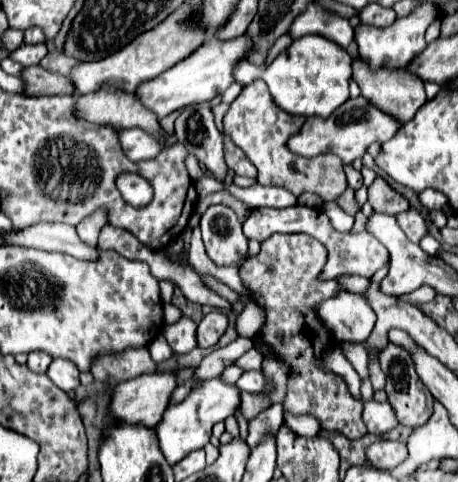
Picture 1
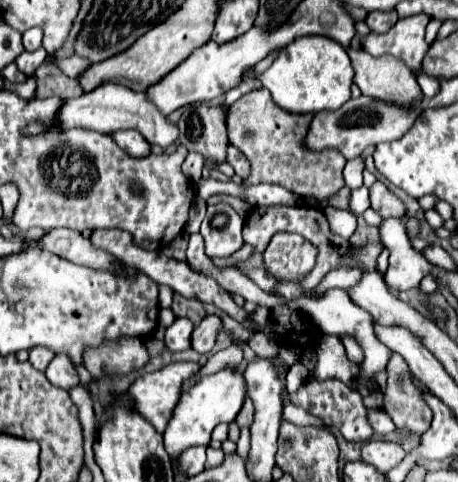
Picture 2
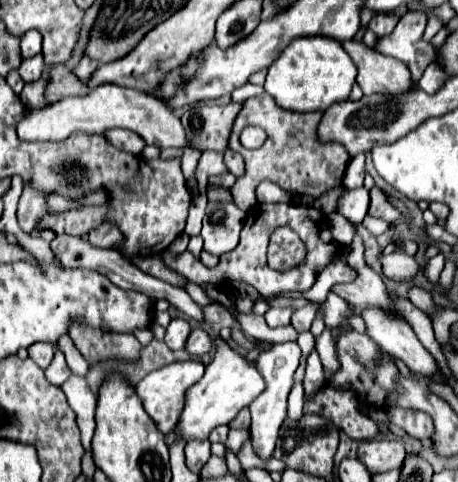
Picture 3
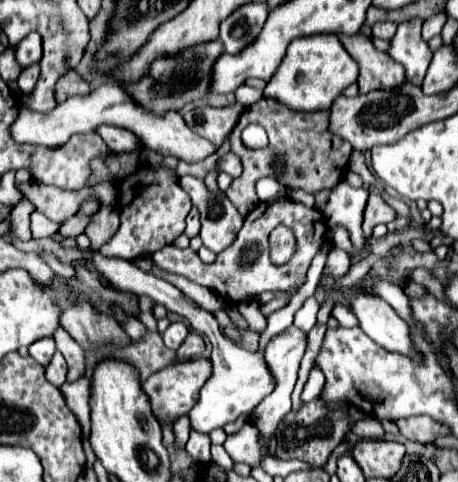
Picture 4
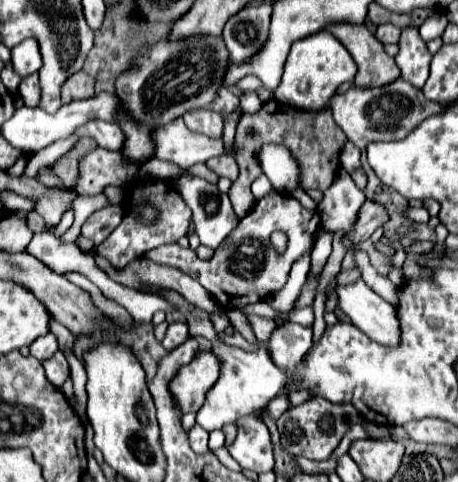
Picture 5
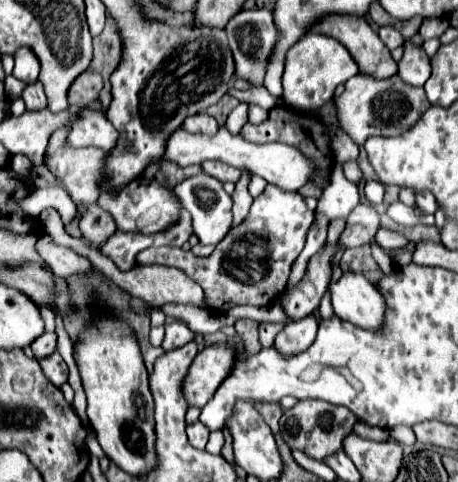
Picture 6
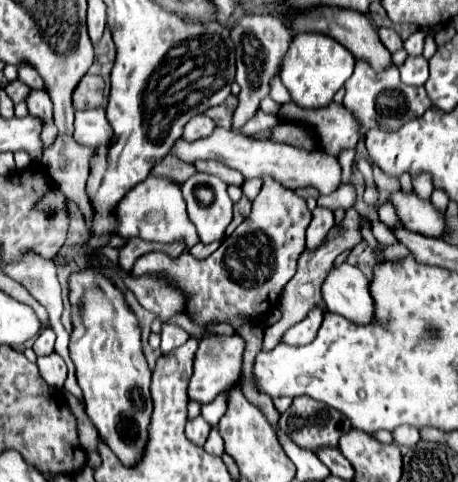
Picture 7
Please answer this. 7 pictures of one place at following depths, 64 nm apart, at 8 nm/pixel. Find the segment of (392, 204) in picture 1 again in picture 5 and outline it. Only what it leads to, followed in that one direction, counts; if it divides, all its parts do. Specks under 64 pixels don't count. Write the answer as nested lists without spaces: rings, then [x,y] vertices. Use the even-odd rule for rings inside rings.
[[[364,202],[360,212],[358,212],[358,220],[354,224],[354,228],[346,234],[346,238],[356,246],[362,244],[364,240],[368,240],[376,228],[380,228],[384,222],[388,222],[388,214],[386,208],[376,204],[376,202]]]

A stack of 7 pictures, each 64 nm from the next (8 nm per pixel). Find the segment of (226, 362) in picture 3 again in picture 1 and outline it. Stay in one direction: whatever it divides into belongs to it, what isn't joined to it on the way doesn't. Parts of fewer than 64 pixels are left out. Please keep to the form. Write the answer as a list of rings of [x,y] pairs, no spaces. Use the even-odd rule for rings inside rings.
[[[220,376],[212,380],[204,380],[182,402],[172,404],[164,414],[164,420],[156,428],[160,438],[160,450],[166,456],[168,464],[174,466],[188,452],[204,448],[210,442],[212,426],[216,422],[224,422],[228,416],[234,416],[238,408],[240,408],[240,390],[234,384],[224,384]]]

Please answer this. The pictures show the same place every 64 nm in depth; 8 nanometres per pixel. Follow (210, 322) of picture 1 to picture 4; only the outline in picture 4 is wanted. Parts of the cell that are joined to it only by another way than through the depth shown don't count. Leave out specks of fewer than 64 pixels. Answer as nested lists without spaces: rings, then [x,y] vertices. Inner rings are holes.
[[[190,332],[188,338],[184,340],[184,344],[176,350],[176,356],[178,356],[176,362],[186,362],[190,358],[198,358],[202,354],[202,350],[204,350],[202,336],[196,334],[196,332]]]

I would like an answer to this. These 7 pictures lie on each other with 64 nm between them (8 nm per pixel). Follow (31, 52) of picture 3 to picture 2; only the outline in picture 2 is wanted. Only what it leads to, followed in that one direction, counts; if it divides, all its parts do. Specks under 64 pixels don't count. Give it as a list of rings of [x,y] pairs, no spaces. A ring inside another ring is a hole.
[[[30,28],[22,34],[22,44],[24,44],[24,50],[28,52],[34,52],[36,48],[42,46],[42,32],[40,28]]]

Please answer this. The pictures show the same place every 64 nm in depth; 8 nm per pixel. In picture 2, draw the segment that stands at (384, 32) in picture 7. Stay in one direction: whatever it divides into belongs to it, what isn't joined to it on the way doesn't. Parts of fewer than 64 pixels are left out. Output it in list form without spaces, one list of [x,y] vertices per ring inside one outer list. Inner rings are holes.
[[[376,10],[376,12],[370,12],[368,18],[366,18],[366,24],[370,26],[370,30],[378,32],[378,34],[388,32],[396,22],[398,22],[396,10],[392,10],[392,12],[380,12],[380,10]]]

